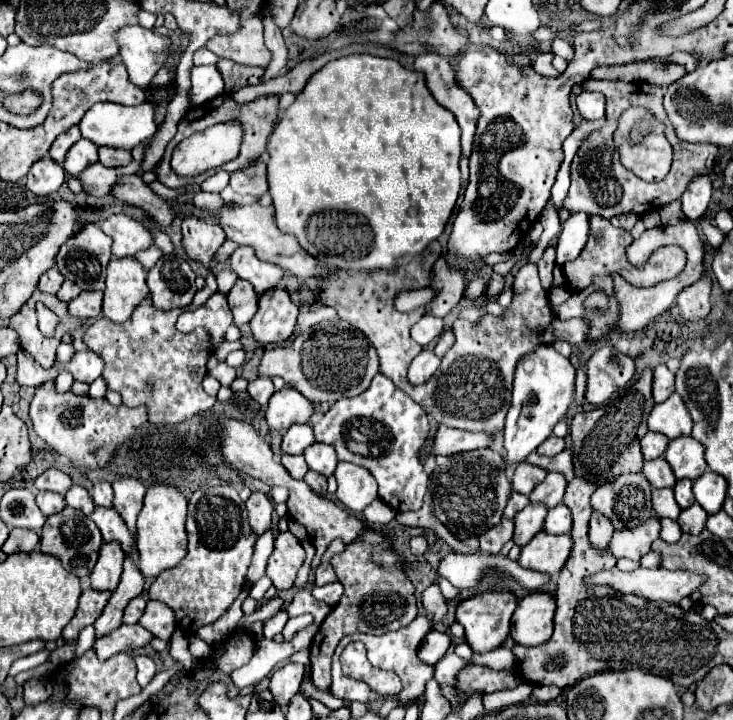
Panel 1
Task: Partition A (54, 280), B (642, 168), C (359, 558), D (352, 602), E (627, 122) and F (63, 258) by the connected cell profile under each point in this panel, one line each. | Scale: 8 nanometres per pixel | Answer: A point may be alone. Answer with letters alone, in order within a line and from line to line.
A
B E
C D
F

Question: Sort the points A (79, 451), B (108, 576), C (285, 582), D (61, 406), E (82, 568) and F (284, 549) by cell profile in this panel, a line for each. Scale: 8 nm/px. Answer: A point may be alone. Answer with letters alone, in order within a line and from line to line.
A D
B
C F
E

